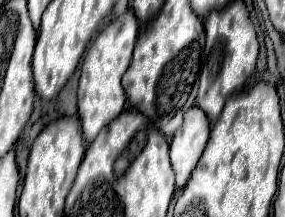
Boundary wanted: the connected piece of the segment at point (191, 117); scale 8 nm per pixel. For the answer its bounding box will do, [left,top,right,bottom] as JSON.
[170,107,210,189]

